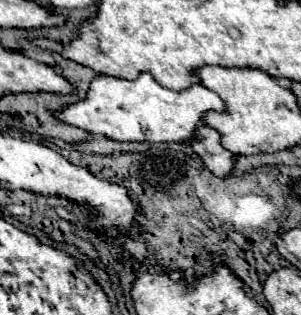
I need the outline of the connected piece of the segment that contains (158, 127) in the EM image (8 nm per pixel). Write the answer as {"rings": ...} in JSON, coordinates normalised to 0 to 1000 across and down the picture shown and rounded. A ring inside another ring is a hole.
{"rings":[[[472,235],[452,254],[326,241],[299,267],[286,317],[186,356],[186,375],[399,451],[631,451],[651,438],[651,406],[678,387],[678,362],[698,349],[744,356],[744,317],[664,267],[578,292],[532,273],[505,235]]]}

